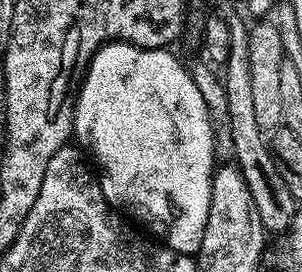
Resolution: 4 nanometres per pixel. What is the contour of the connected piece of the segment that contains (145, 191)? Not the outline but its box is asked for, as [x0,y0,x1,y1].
[72,41,218,255]

